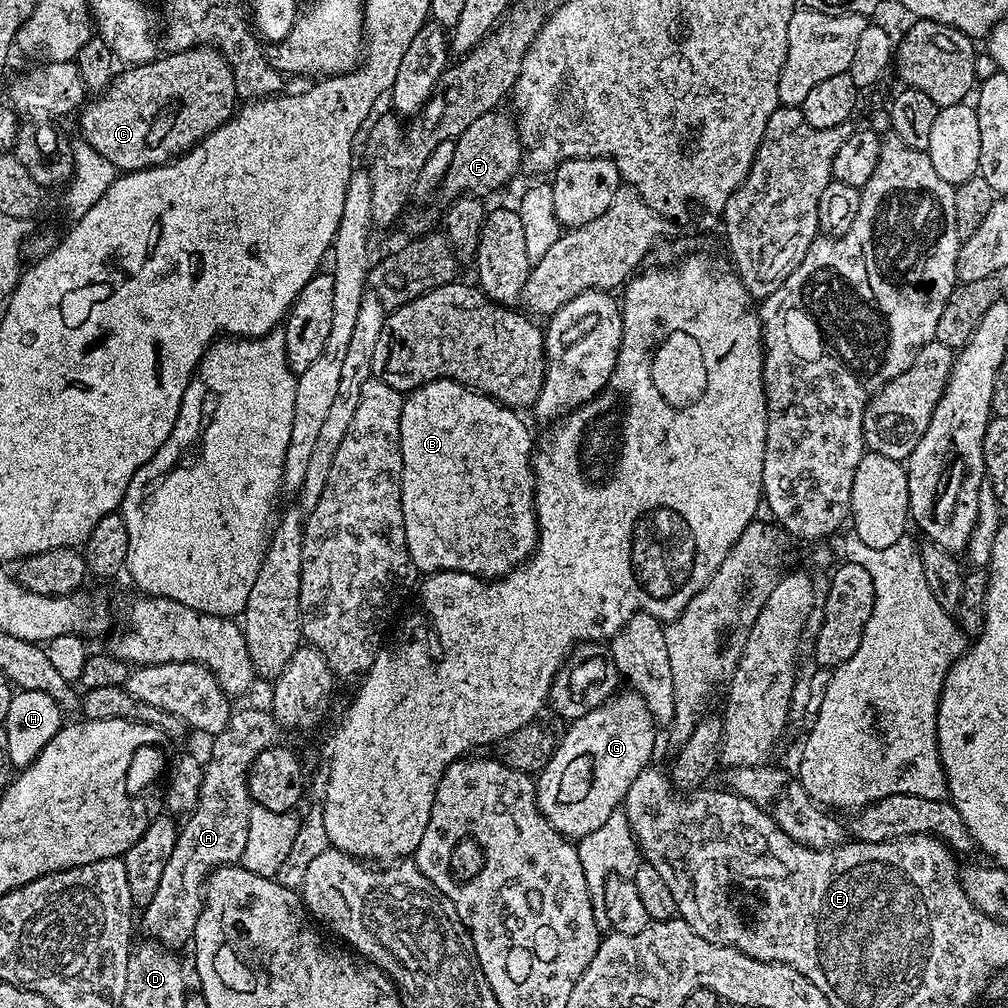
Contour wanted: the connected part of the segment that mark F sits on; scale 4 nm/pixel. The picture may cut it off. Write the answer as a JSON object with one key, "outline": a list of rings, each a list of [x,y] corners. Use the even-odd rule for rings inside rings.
{"outline":[[[493,110],[482,114],[478,122],[470,122],[461,136],[455,139],[454,158],[451,159],[449,168],[441,181],[438,192],[445,196],[445,201],[451,202],[458,196],[471,194],[477,198],[488,198],[491,192],[499,190],[503,184],[508,184],[516,176],[516,171],[522,168],[522,149],[520,136],[516,133],[516,121],[511,115],[508,116],[504,110]]]}

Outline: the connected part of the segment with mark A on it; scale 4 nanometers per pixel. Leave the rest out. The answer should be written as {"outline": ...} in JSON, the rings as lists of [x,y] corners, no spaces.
{"outline":[[[244,708],[233,711],[228,725],[211,741],[212,753],[203,765],[201,792],[196,808],[177,831],[174,851],[162,870],[158,891],[142,910],[145,937],[173,950],[180,950],[196,934],[198,914],[204,905],[204,885],[208,874],[226,864],[240,864],[250,831],[253,806],[248,789],[248,771],[262,750],[277,743],[278,725],[271,711]]]}

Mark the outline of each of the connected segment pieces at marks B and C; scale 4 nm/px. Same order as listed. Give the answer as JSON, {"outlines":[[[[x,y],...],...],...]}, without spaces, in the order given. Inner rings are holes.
{"outlines":[[[[435,380],[415,389],[405,399],[400,419],[400,449],[402,450],[402,474],[400,493],[402,494],[402,518],[406,530],[406,546],[414,566],[421,573],[465,572],[487,581],[507,576],[519,568],[536,550],[536,481],[534,479],[534,447],[528,428],[519,420],[513,409],[499,404],[483,392],[466,388],[455,380]]],[[[216,46],[168,52],[157,59],[149,60],[147,64],[133,64],[123,70],[125,72],[121,76],[119,73],[102,94],[89,99],[79,113],[79,135],[121,173],[157,168],[160,164],[184,155],[209,132],[218,130],[218,126],[232,119],[237,111],[236,75]]]]}

